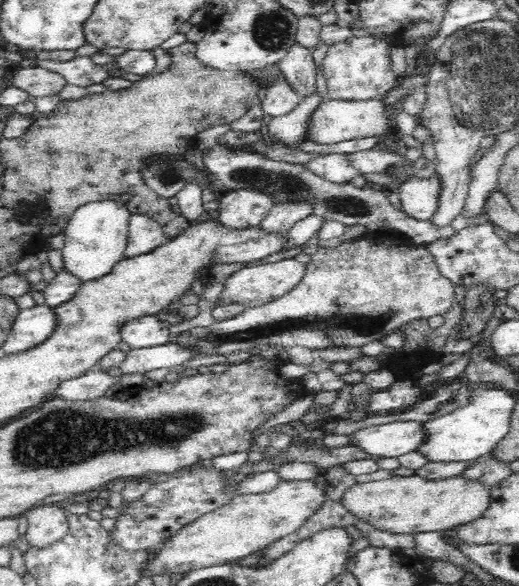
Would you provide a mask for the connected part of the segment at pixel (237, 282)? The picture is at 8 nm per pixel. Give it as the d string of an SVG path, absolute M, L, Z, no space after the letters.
M295 257L281 259L274 263L257 264L245 267L232 273L225 282L219 302L233 302L243 304L245 307L258 306L279 297L283 292L289 291L299 283L307 271L308 263L303 263Z

